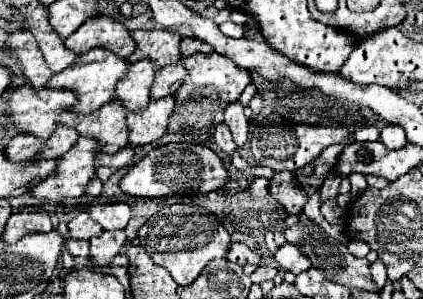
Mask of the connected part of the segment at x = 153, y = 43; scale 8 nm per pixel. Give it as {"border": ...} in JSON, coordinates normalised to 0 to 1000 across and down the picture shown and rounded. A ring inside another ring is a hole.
{"border":[[[317,100],[322,167],[303,194],[307,207],[326,207],[336,194],[355,194],[369,227],[388,227],[397,214],[416,214],[430,201],[426,140],[430,120],[402,100]]]}

